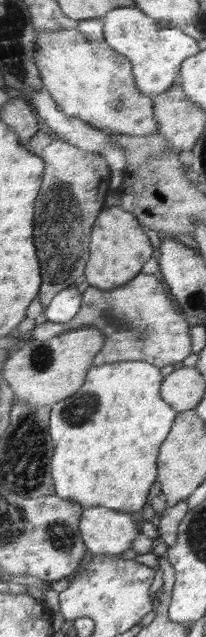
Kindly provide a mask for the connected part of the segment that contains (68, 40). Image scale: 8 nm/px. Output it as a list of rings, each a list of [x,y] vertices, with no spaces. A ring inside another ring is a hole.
[[[79,29],[59,30],[38,34],[36,39],[36,59],[40,67],[45,88],[53,94],[61,109],[72,118],[80,118],[90,125],[114,134],[148,136],[159,133],[159,124],[154,116],[154,98],[138,90],[131,62],[116,52],[108,42],[91,41]]]

